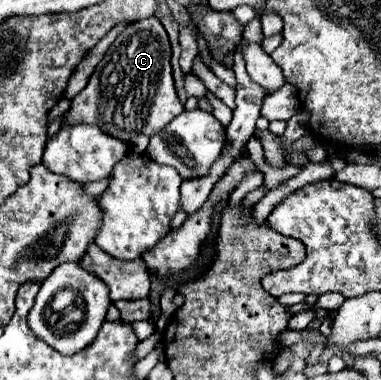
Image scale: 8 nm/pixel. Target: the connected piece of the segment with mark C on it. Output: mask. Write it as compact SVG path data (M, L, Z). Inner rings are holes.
M156 16L132 22L106 50L104 58L94 68L86 88L76 94L62 126L92 124L108 136L130 142L134 136L154 136L174 116L184 110L176 96L172 68L170 68L170 42L164 26Z

